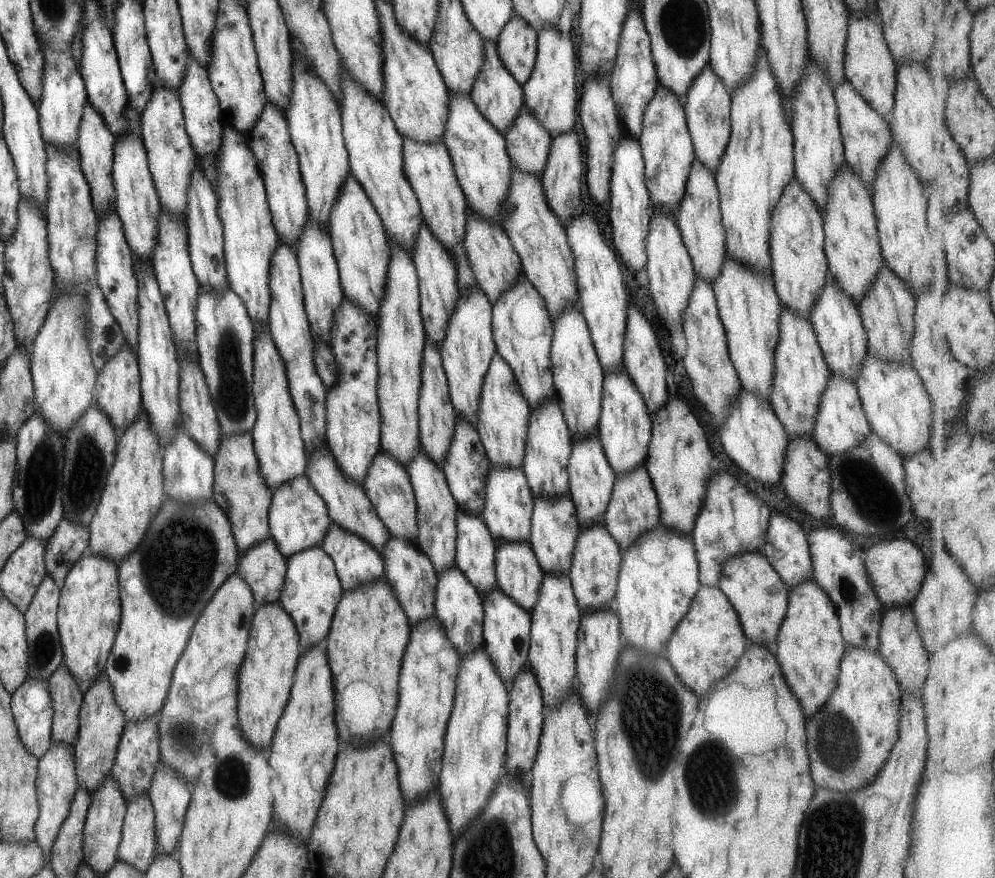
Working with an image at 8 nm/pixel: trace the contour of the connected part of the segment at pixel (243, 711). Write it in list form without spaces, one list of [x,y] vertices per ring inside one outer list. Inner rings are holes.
[[[279,602],[255,604],[244,658],[236,675],[236,714],[238,724],[243,737],[255,747],[265,746],[265,748],[269,749],[271,734],[275,731],[277,720],[280,718],[289,699],[294,669],[301,654],[301,647],[298,641],[299,636],[294,623]]]

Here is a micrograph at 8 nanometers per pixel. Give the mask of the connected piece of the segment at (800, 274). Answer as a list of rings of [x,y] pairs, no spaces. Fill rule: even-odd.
[[[792,178],[783,188],[769,219],[769,256],[775,294],[780,306],[809,321],[809,310],[825,284],[828,273],[823,250],[822,218],[815,202]]]

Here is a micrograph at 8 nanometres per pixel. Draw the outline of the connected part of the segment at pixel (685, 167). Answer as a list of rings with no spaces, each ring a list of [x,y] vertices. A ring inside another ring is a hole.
[[[658,84],[653,97],[645,104],[641,127],[641,133],[636,140],[641,148],[644,184],[650,195],[652,209],[664,209],[675,214],[694,157],[691,137],[685,122],[683,100]]]

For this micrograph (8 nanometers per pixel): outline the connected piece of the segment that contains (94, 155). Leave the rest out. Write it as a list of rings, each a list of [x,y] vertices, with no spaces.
[[[86,101],[82,107],[80,122],[78,123],[75,150],[80,157],[80,168],[82,174],[85,174],[85,180],[87,180],[87,184],[91,186],[93,209],[98,217],[101,214],[103,204],[107,204],[107,202],[113,204],[114,201],[114,191],[113,188],[111,188],[111,158],[113,142],[114,136],[109,133],[106,123],[97,113],[97,110],[94,110],[93,106],[90,106],[88,101]]]

